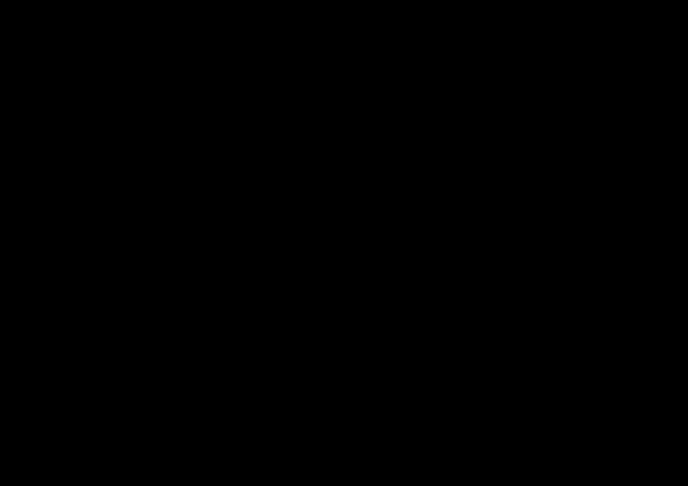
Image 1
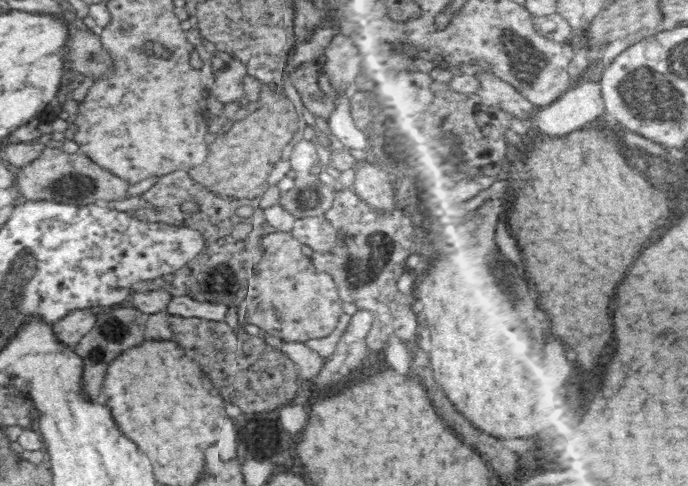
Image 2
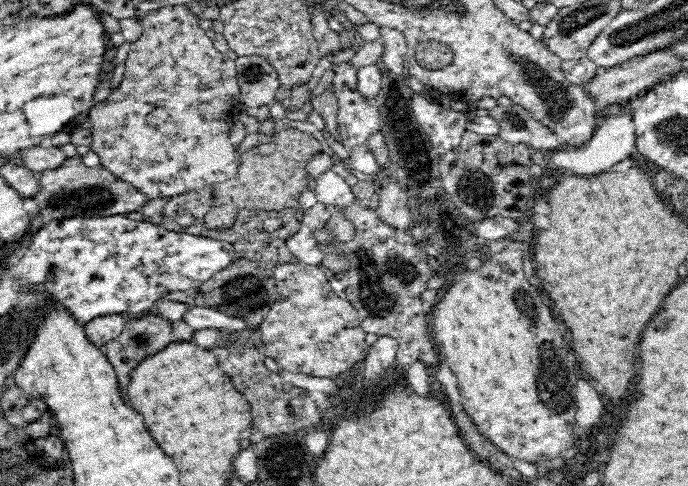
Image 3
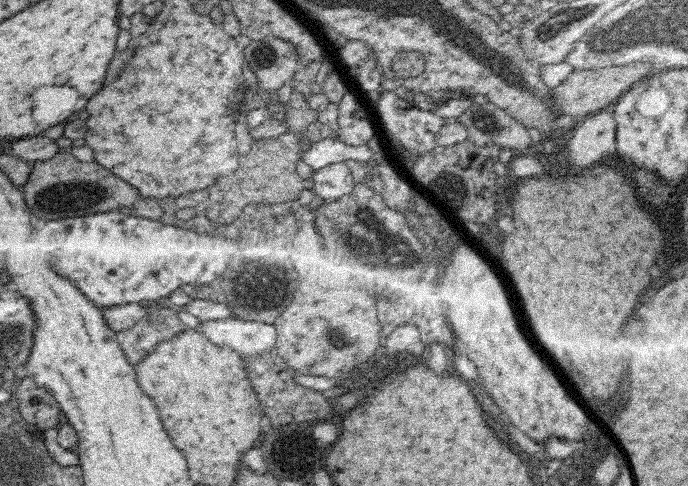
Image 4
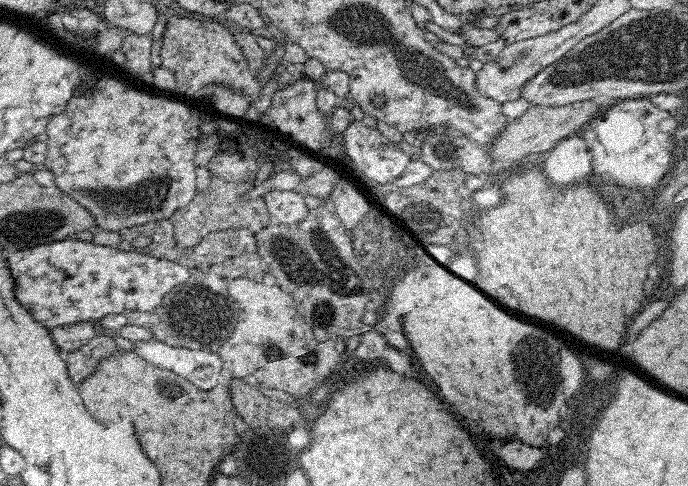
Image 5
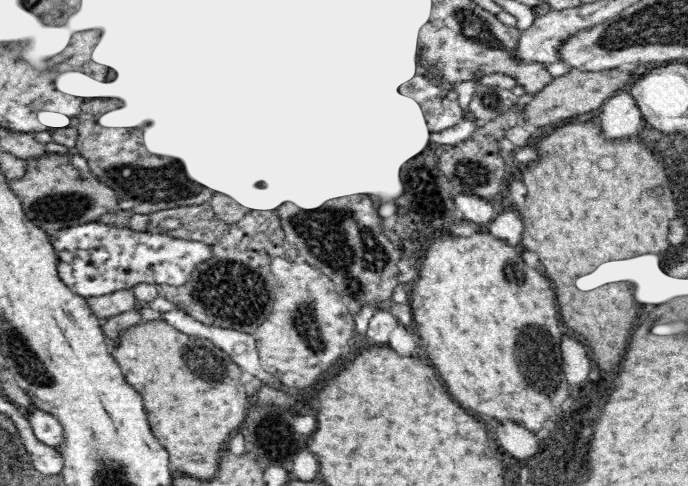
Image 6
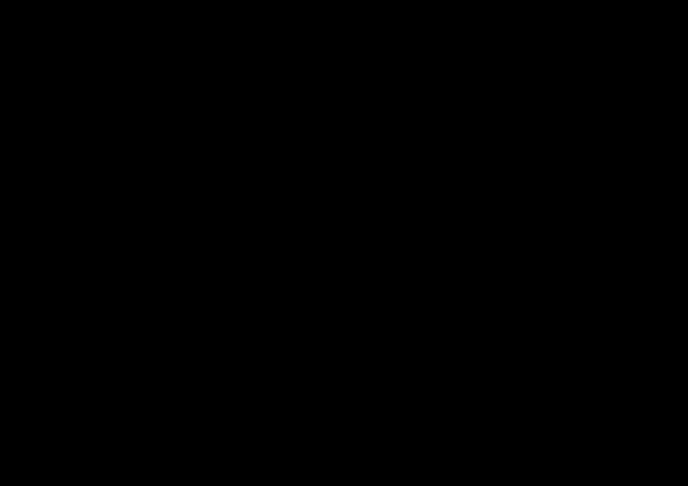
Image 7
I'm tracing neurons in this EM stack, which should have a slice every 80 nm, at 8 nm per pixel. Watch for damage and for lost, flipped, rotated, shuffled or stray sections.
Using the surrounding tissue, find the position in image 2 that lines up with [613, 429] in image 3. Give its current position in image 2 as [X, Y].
[581, 386]

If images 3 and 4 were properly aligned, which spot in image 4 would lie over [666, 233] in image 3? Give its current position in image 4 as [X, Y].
[640, 243]

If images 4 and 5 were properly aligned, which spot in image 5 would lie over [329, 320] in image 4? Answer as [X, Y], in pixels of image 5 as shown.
[273, 347]

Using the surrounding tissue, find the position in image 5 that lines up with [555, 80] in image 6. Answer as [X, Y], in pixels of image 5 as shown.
[504, 120]

